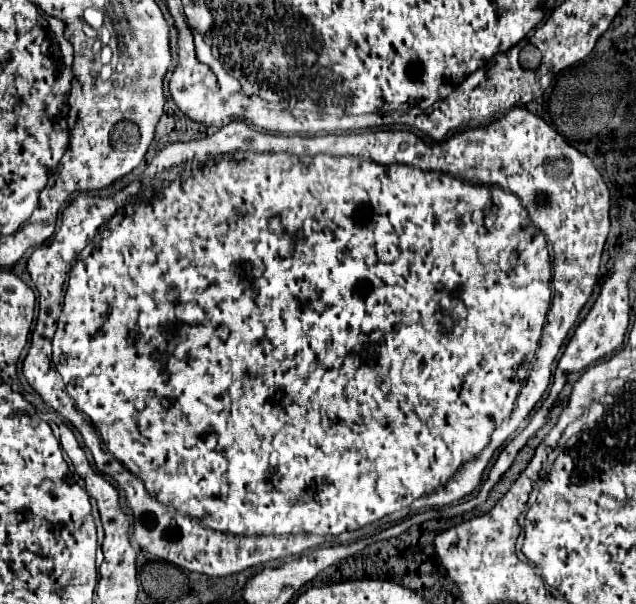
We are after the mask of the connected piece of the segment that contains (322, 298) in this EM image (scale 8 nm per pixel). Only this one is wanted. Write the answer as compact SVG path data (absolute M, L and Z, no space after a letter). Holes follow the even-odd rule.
M516 107L516 109L508 111L506 115L502 115L500 119L492 121L490 125L482 125L482 127L468 129L468 131L464 131L464 133L456 133L456 135L448 137L448 139L446 139L446 145L444 145L444 143L428 143L428 141L424 141L422 137L414 135L412 131L371 131L371 123L364 123L364 117L366 117L366 115L374 115L374 113L360 113L360 115L352 115L352 113L350 113L350 115L342 115L342 117L344 117L344 123L346 123L346 125L342 127L342 131L314 133L314 135L308 135L308 133L272 133L270 127L262 127L262 129L258 129L258 127L252 125L252 121L248 121L248 119L234 119L234 121L230 121L228 125L222 125L222 127L208 125L208 123L200 123L200 125L206 125L206 127L208 127L206 135L196 137L196 139L190 139L190 141L177 141L172 143L172 145L168 145L168 147L164 147L156 154L154 159L148 165L143 174L144 181L140 181L138 189L132 187L132 183L126 185L126 189L130 189L130 197L126 197L126 205L118 205L112 197L92 197L92 195L80 193L80 195L78 195L78 197L64 209L64 213L62 213L62 225L60 225L60 231L54 235L54 243L50 243L50 247L36 249L36 251L30 255L30 259L28 259L28 273L30 273L30 277L32 277L34 287L38 289L38 319L36 319L36 327L34 327L34 331L32 331L30 351L28 351L26 359L24 359L24 365L22 365L22 373L24 373L26 381L28 381L30 387L44 399L44 403L48 403L54 411L58 411L66 421L70 421L70 423L80 431L80 435L82 435L82 439L84 439L84 445L90 449L90 453L92 453L92 457L94 457L96 469L98 469L100 473L112 477L114 481L118 481L118 487L124 489L124 493L126 493L126 501L128 501L128 505L130 505L130 509L132 509L132 513L134 513L134 539L136 539L136 543L138 543L142 549L146 549L148 553L156 555L158 559L164 559L164 561L168 561L168 563L174 563L174 565L178 565L178 567L182 567L182 569L186 569L186 571L196 571L196 573L204 573L204 575L210 575L210 577L228 577L228 575L246 571L246 569L256 567L256 565L266 565L266 563L270 563L270 561L278 561L278 559L286 559L286 557L300 556L302 551L322 545L322 537L314 537L312 533L316 533L316 535L339 535L338 542L342 544L351 543L364 536L366 528L360 529L360 527L370 525L370 523L374 523L374 521L378 521L378 519L382 519L382 517L386 517L386 515L390 515L390 513L394 513L394 511L400 511L400 509L408 507L414 499L417 500L415 500L415 508L412 508L411 511L416 512L426 508L446 507L446 505L450 505L450 503L454 503L454 501L460 501L462 497L470 495L470 493L480 485L480 481L482 481L482 473L484 473L486 465L490 463L494 451L508 439L508 435L512 435L512 437L516 435L516 431L518 431L518 427L522 425L522 421L530 415L530 411L534 409L534 405L542 399L542 395L544 395L544 391L546 391L546 387L548 387L548 383L550 383L552 363L554 363L554 359L556 359L556 355L558 355L558 351L560 351L564 339L568 337L570 329L574 327L574 323L576 323L576 319L578 319L582 307L586 305L586 301L588 301L588 297L592 295L592 289L594 289L594 285L596 285L598 269L600 269L602 249L604 249L604 243L606 243L606 237L608 237L608 231L610 231L610 217L608 217L608 209L610 209L610 193L608 193L606 183L602 181L602 175L596 171L594 163L592 163L584 153L580 153L578 149L574 149L572 145L568 145L566 139L564 139L556 129L552 129L542 117L530 113L530 111L524 109L524 107ZM360 115L362 115L362 129L352 131L354 125L356 125L356 119L358 119ZM192 159L199 159L200 161L204 161L204 163L188 165L186 162ZM82 411L90 417L92 425L98 429L98 433L100 433L100 437L102 437L102 443L108 447L108 451L110 451L114 457L106 453L106 449L102 447L102 443L100 443L100 439L98 439L96 429L90 425L90 421L86 419L86 415L84 415Z

